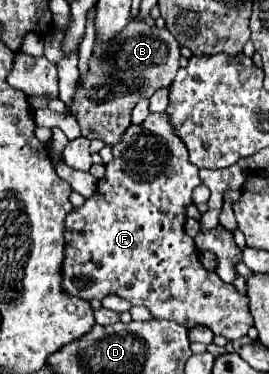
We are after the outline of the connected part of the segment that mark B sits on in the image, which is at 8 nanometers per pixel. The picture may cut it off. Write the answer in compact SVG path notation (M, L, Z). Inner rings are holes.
M129 22L127 30L117 36L113 46L105 46L101 54L93 48L89 76L83 80L83 90L75 92L71 112L81 126L81 136L99 138L107 146L119 142L121 134L131 124L131 110L137 100L149 98L155 90L169 86L179 70L179 42L167 28L149 28L145 22Z

